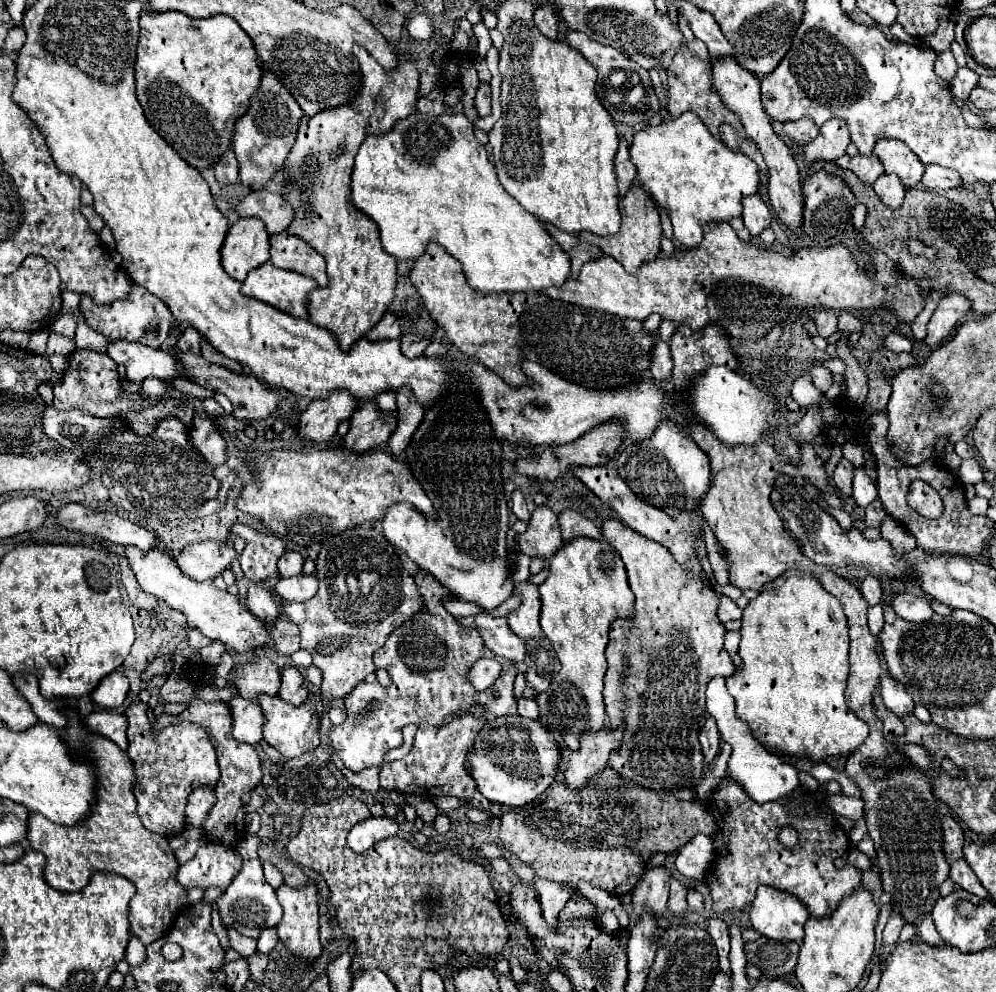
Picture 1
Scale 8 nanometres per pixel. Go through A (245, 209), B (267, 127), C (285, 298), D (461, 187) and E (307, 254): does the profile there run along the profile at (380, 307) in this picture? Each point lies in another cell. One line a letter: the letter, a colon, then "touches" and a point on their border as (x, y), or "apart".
A: touches (292, 210)
B: touches (293, 144)
C: touches (306, 301)
D: touches (350, 183)
E: touches (316, 252)

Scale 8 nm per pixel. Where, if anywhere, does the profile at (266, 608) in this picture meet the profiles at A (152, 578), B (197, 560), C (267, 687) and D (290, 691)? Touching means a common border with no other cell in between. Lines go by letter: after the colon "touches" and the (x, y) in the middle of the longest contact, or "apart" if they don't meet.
A: touches (253, 614)
B: apart
C: apart
D: apart

